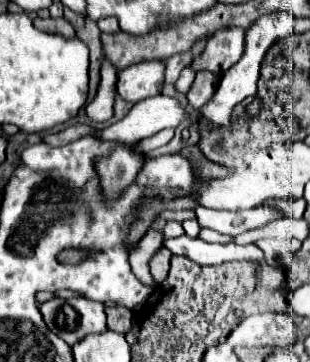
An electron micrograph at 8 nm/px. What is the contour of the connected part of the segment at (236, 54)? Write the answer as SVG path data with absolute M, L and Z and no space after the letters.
M229 26L227 30L217 30L205 50L193 58L195 70L209 70L215 76L221 76L225 70L229 70L243 54L245 50L245 32L239 30L239 26Z

